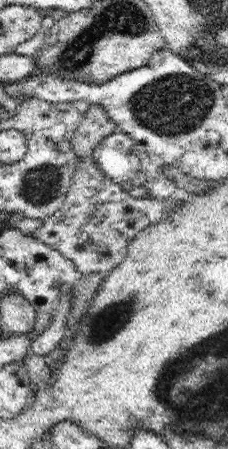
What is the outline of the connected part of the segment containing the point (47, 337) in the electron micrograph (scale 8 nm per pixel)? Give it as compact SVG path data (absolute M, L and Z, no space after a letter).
M67 292L59 298L59 302L55 304L55 312L53 312L53 322L49 328L32 338L32 353L44 358L53 352L53 349L59 346L59 342L64 339L66 333L67 315L70 313L72 292Z

